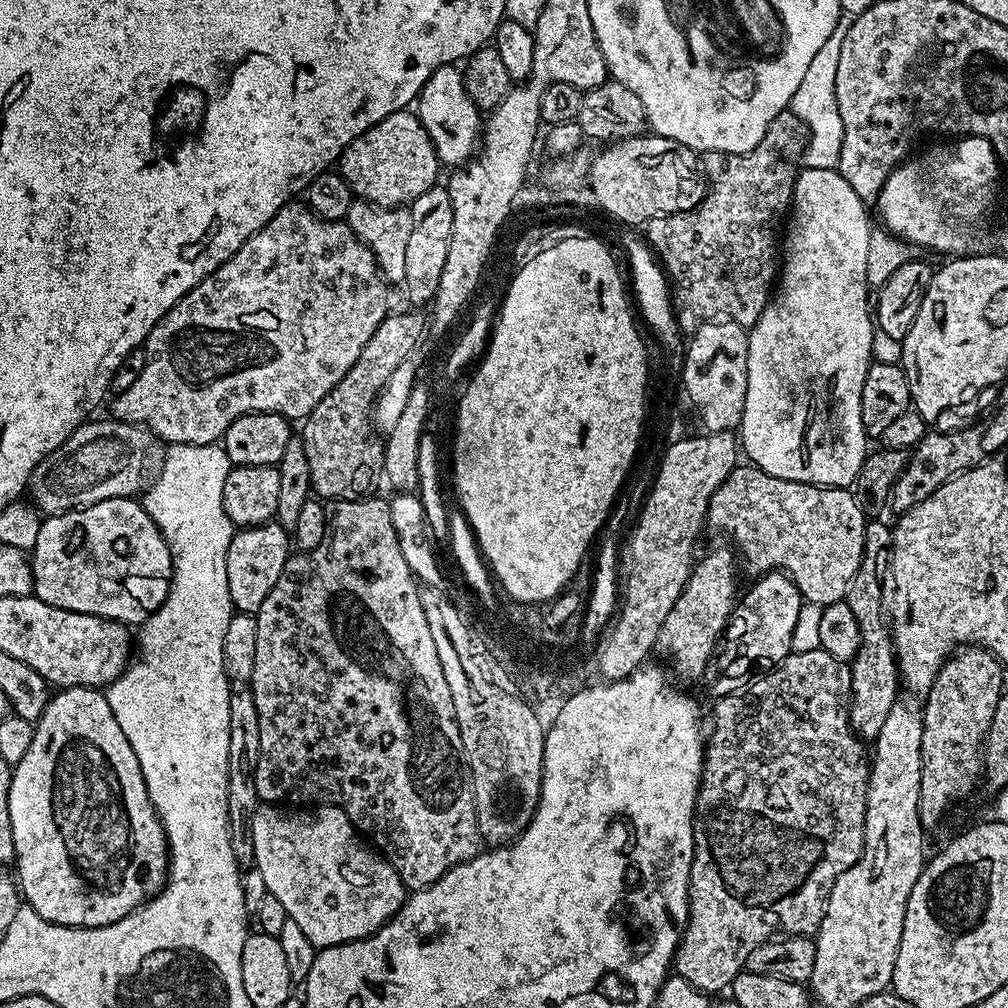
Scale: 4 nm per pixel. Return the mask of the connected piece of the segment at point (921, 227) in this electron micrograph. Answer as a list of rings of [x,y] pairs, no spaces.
[[[962,136],[948,143],[952,144],[936,144],[926,149],[921,156],[913,155],[899,164],[882,186],[874,204],[880,207],[883,227],[901,240],[915,244],[917,249],[933,248],[936,252],[949,252],[947,255],[952,258],[980,254],[985,251],[988,215],[996,204],[996,183],[1000,180],[1002,165],[994,146],[990,146],[986,138]]]

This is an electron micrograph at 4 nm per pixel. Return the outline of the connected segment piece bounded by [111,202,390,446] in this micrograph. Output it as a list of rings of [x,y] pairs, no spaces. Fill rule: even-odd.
[[[289,202],[283,204],[258,230],[250,237],[233,256],[224,263],[221,268],[216,268],[198,286],[194,286],[183,296],[181,300],[159,322],[152,327],[147,340],[142,347],[146,354],[146,366],[142,366],[142,374],[130,390],[119,393],[112,404],[111,415],[117,420],[127,424],[138,424],[151,432],[157,441],[165,440],[165,445],[174,444],[214,444],[223,437],[224,431],[240,416],[251,412],[273,412],[282,414],[289,422],[303,421],[342,382],[346,370],[358,362],[358,354],[362,354],[362,346],[370,342],[374,330],[389,315],[388,288],[383,276],[380,274],[380,267],[376,265],[374,254],[360,241],[350,230],[350,226],[344,220],[324,220],[317,216],[307,203]]]

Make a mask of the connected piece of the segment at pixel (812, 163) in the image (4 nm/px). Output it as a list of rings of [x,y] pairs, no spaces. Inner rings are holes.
[[[843,35],[831,36],[814,54],[810,67],[798,90],[794,90],[790,110],[797,117],[801,125],[808,127],[808,149],[804,152],[805,168],[836,168],[842,154],[842,114],[838,114],[838,98],[834,90],[834,78],[838,78],[838,57],[842,55]]]

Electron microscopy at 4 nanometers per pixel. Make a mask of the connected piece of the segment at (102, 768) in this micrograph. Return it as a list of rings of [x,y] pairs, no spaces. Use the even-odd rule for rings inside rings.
[[[61,688],[49,699],[46,710],[34,724],[34,738],[30,742],[30,750],[12,768],[12,781],[8,787],[8,813],[12,827],[14,842],[15,875],[18,877],[18,888],[26,901],[27,907],[33,908],[42,918],[55,924],[65,924],[71,928],[97,928],[118,922],[136,911],[141,904],[152,899],[165,887],[170,875],[170,849],[164,837],[164,824],[160,820],[156,808],[150,802],[150,794],[146,790],[146,782],[142,778],[142,766],[138,762],[138,754],[134,754],[134,746],[122,734],[122,726],[118,726],[118,718],[114,718],[114,710],[110,710],[107,695],[98,688]]]

